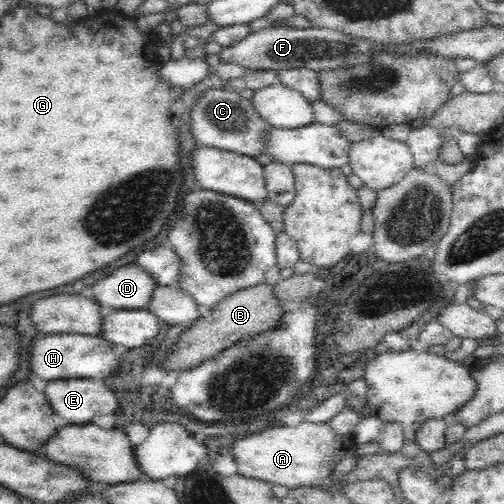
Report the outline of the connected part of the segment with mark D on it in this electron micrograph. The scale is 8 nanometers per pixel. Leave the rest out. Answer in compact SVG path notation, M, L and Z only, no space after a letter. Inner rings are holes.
M134 264L116 268L90 286L92 298L103 309L144 309L156 282Z

